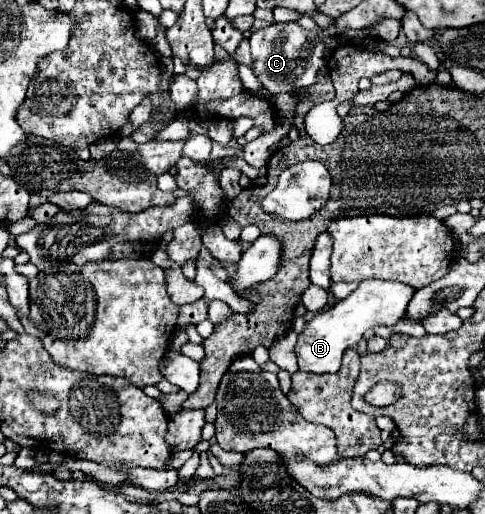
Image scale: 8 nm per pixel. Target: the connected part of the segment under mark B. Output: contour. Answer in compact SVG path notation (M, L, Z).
M378 278L362 280L360 286L348 298L336 302L332 308L316 314L312 320L306 322L304 332L298 336L296 342L296 356L300 370L316 374L340 370L344 350L356 346L366 330L374 330L376 326L394 326L400 318L404 318L408 302L412 300L414 292L416 288L404 282L378 280Z

